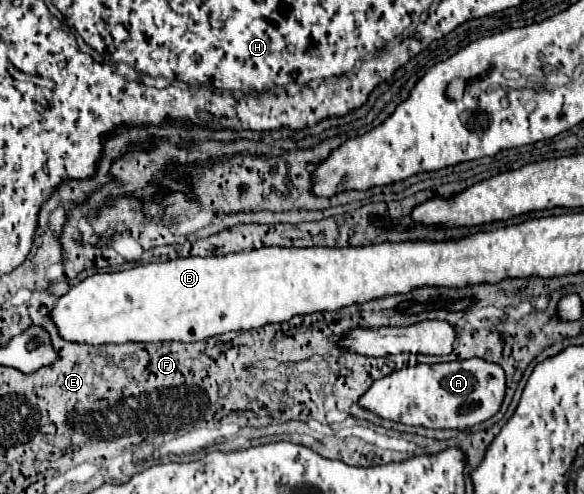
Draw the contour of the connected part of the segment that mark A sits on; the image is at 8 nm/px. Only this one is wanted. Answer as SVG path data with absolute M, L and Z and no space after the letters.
M481 358L443 362L443 364L415 364L397 370L377 382L361 396L359 404L381 418L395 422L425 426L425 428L457 428L479 424L495 416L505 398L505 372L493 362Z

